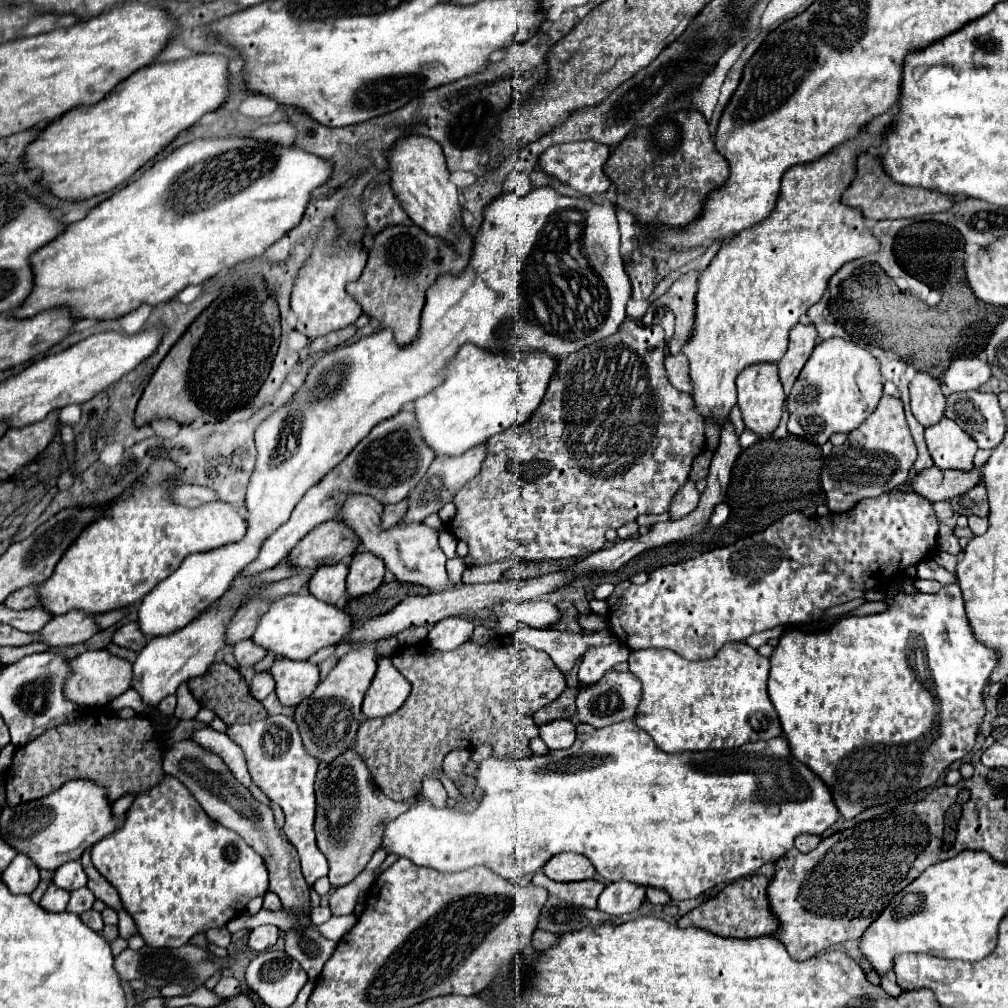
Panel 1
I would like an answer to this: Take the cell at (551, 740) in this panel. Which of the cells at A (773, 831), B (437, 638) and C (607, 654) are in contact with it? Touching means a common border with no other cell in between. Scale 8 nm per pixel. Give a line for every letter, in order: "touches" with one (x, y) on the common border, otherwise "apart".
A: touches (567, 747)
B: apart
C: apart

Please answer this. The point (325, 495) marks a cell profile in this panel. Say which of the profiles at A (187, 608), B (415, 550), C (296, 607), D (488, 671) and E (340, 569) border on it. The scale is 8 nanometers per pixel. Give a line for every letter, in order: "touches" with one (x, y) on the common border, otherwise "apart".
A: touches (317, 483)
B: touches (359, 494)
C: apart
D: apart
E: apart

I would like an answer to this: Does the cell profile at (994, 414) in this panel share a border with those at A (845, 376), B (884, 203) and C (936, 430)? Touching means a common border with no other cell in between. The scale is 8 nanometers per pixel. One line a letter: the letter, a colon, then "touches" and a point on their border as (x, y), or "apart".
A: apart
B: apart
C: touches (962, 429)

